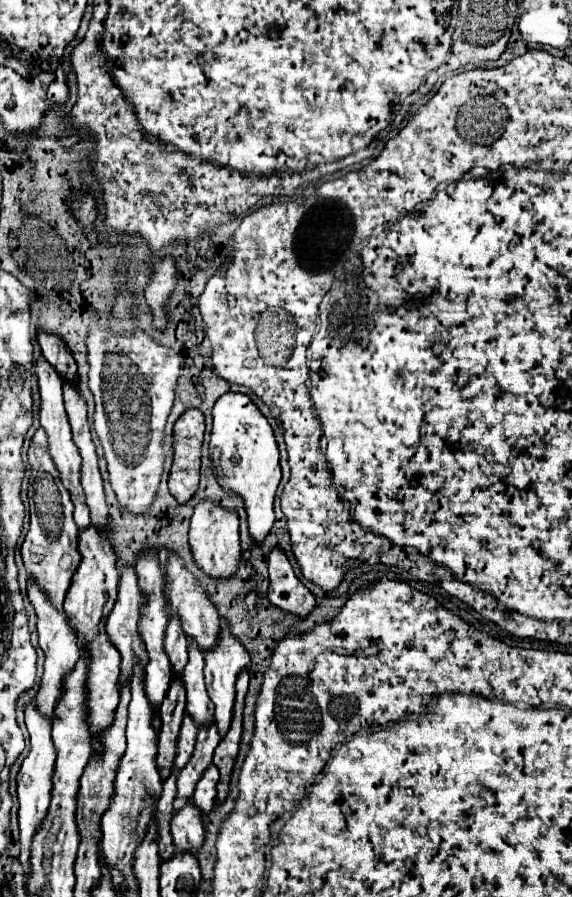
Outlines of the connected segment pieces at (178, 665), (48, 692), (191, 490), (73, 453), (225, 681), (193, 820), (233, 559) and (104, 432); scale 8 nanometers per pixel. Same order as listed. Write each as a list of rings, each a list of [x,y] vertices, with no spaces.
[[[177,616],[169,620],[169,626],[165,630],[165,654],[169,656],[173,676],[181,676],[187,664],[187,638],[181,632],[181,622]]]
[[[29,584],[29,588],[27,588],[27,598],[33,604],[35,614],[37,614],[39,646],[45,652],[45,674],[43,674],[41,690],[37,692],[37,698],[35,698],[35,708],[43,716],[49,716],[49,720],[53,720],[53,704],[57,704],[57,696],[61,696],[61,680],[65,680],[65,672],[69,672],[69,668],[73,668],[73,664],[77,664],[81,652],[77,648],[77,634],[69,626],[65,612],[53,608],[51,602],[47,600],[47,596],[33,584]]]
[[[187,410],[173,428],[173,468],[169,474],[169,492],[179,504],[189,502],[199,486],[201,446],[205,434],[205,418],[199,410]]]
[[[45,358],[39,360],[37,364],[37,378],[39,378],[39,392],[41,392],[41,428],[45,430],[47,434],[47,440],[49,440],[49,454],[51,454],[51,460],[53,464],[57,466],[57,472],[59,472],[59,478],[61,478],[61,484],[67,488],[67,492],[71,494],[71,502],[75,506],[73,510],[73,518],[75,518],[75,524],[77,528],[87,528],[91,524],[89,520],[89,508],[85,504],[85,494],[83,494],[83,488],[79,484],[79,468],[81,468],[81,456],[77,452],[77,446],[73,444],[71,440],[71,432],[69,432],[69,420],[65,416],[65,406],[63,406],[63,396],[61,396],[61,388],[63,388],[63,380],[57,376],[57,372],[53,370],[53,366],[49,366],[49,362],[45,362]]]
[[[223,624],[221,626],[221,636],[219,642],[215,644],[213,650],[205,652],[205,684],[207,684],[207,692],[209,698],[215,704],[215,726],[219,730],[219,736],[225,736],[225,732],[229,732],[231,726],[231,714],[233,714],[233,704],[235,704],[235,682],[239,672],[249,668],[249,654],[243,648],[243,644],[229,632],[229,626]]]
[[[187,802],[171,820],[171,834],[177,852],[193,852],[197,854],[205,840],[205,828],[201,824],[201,812]]]
[[[203,500],[197,504],[193,518],[191,518],[191,530],[189,530],[189,548],[195,558],[195,564],[213,580],[227,580],[229,576],[235,576],[237,564],[241,558],[239,548],[239,520],[237,514],[231,510],[221,508],[219,504],[211,504],[209,500]]]
[[[93,312],[95,324],[89,328],[89,388],[95,396],[95,432],[103,444],[107,470],[109,470],[109,482],[117,496],[117,502],[133,516],[145,514],[155,496],[163,474],[163,440],[165,440],[165,420],[171,412],[173,398],[175,398],[175,386],[181,370],[181,360],[177,354],[163,344],[153,342],[147,334],[141,330],[133,330],[131,336],[115,336],[105,328],[99,328],[99,316]]]

